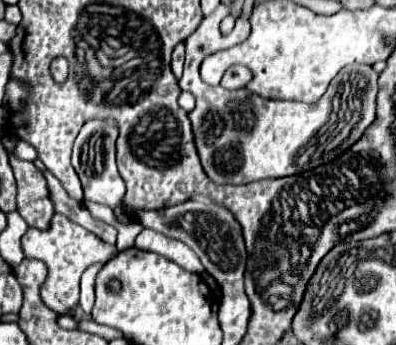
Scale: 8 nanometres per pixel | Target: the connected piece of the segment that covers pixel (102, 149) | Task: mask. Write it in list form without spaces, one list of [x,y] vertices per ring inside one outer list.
[[[90,119],[82,125],[74,141],[74,153],[72,153],[72,165],[82,181],[84,199],[108,205],[112,209],[118,203],[122,203],[122,197],[126,193],[124,181],[116,169],[116,137],[118,137],[118,127],[114,121]]]

